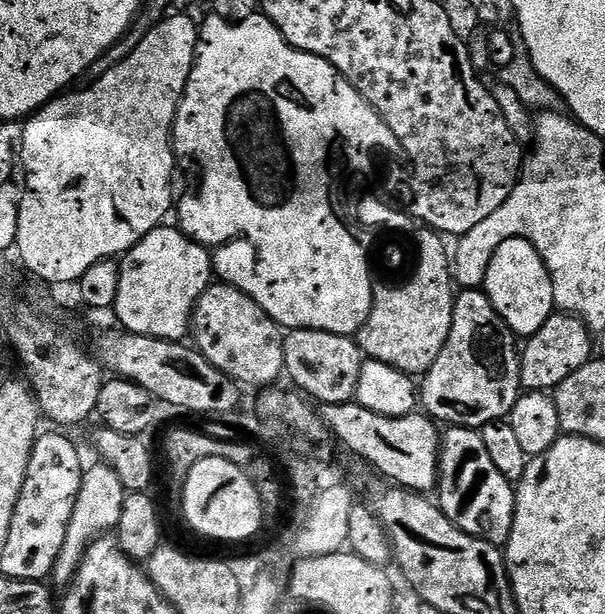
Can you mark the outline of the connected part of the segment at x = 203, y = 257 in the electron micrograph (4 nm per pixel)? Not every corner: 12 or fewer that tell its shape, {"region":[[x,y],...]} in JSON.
{"region":[[175,227],[119,261],[121,329],[180,342],[213,283],[209,249]]}

